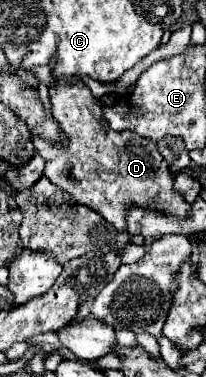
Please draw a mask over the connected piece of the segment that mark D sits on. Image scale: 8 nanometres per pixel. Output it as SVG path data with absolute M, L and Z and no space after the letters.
M54 76L54 84L50 86L50 108L52 108L52 116L58 120L62 132L68 138L68 146L60 146L60 144L50 144L44 138L32 138L38 154L42 158L46 158L46 176L56 184L62 186L62 190L66 190L68 194L72 194L80 204L86 204L88 208L94 208L98 214L102 214L106 220L110 220L110 224L114 224L114 228L122 230L126 228L126 208L128 206L142 206L142 208L154 208L154 210L162 210L162 212L172 212L176 216L184 216L186 212L190 212L190 204L184 202L178 192L174 192L174 176L168 168L168 162L160 156L156 142L142 138L130 130L122 130L122 132L114 132L108 128L108 122L102 114L102 106L98 102L94 102L94 96L90 92L90 88L80 80L80 78L66 78L66 76Z

